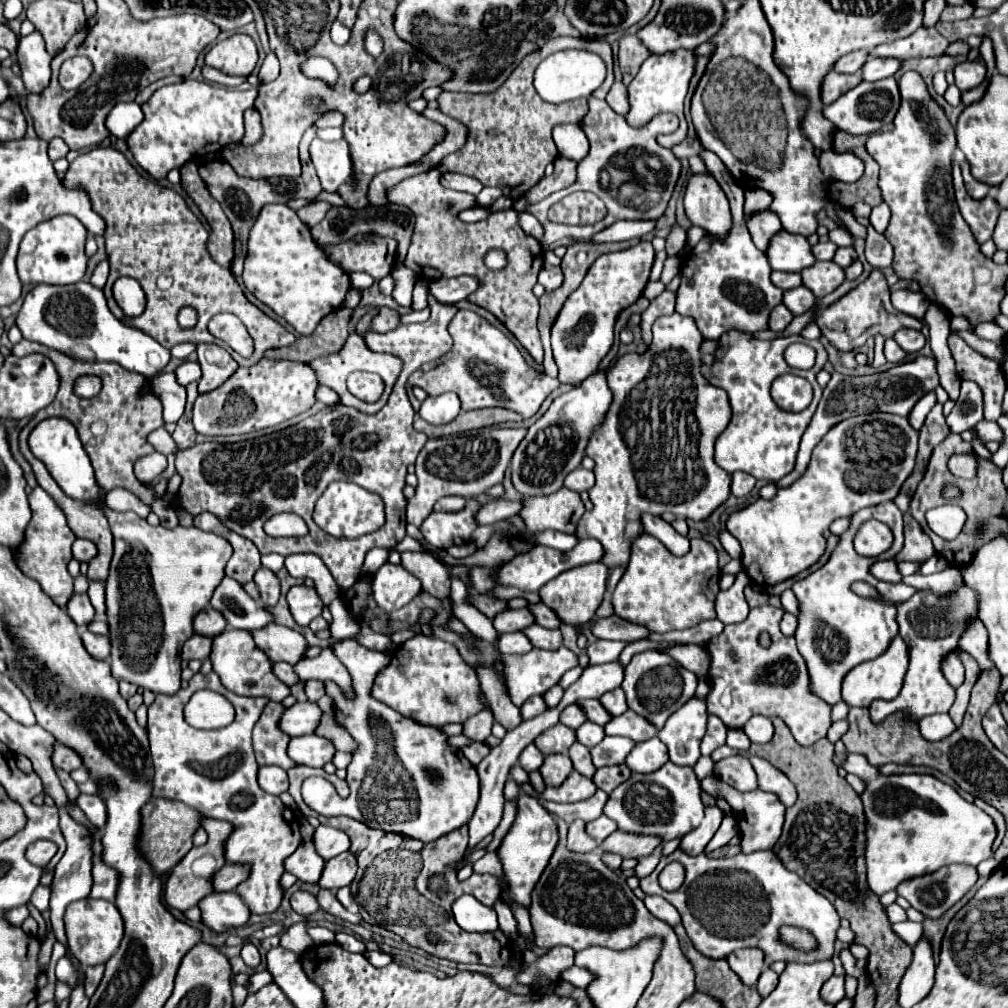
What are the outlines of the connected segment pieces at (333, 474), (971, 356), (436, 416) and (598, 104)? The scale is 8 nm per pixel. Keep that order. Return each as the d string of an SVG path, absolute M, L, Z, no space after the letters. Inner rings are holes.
M429 295L429 305L433 305L431 309L431 317L425 323L417 323L417 325L399 325L395 331L389 333L367 333L369 347L371 351L377 353L389 353L395 355L403 361L403 371L389 395L389 401L385 403L385 407L381 411L377 411L375 415L365 415L359 409L353 407L345 407L343 403L337 405L327 405L325 409L317 411L313 417L303 419L301 423L287 427L283 431L271 433L271 435L263 435L263 437L255 437L249 441L241 441L241 443L229 443L229 445L219 445L219 443L201 443L195 447L189 447L185 451L177 451L173 437L165 431L165 427L155 429L149 435L149 443L155 447L155 451L169 455L169 453L177 453L177 473L183 477L181 487L175 495L175 509L183 509L191 515L199 515L203 511L213 513L223 525L227 525L231 531L251 539L255 543L255 547L259 549L261 555L267 553L279 553L279 555L291 555L291 553L315 553L323 559L323 563L327 565L329 573L333 575L333 579L339 585L339 591L347 591L355 585L355 581L359 579L359 571L365 559L365 553L371 547L383 547L383 549L391 549L395 543L399 543L405 537L405 505L407 499L403 495L403 487L405 487L405 475L407 475L407 465L415 463L415 457L419 453L419 449L423 447L423 443L427 441L425 433L419 433L413 429L413 407L407 399L405 393L405 381L407 377L419 369L425 363L431 363L439 357L443 357L449 349L451 349L451 337L447 333L447 325L453 319L453 315L457 313L457 309L453 305L441 305L437 303L431 295ZM335 479L341 481L351 481L357 483L359 487L367 489L367 491L377 491L383 497L385 503L385 515L387 521L385 525L375 531L375 533L367 533L359 539L335 539L331 535L327 535L325 531L321 531L319 527L315 527L311 513L313 513L313 505L317 501L317 497L327 489L327 485ZM281 511L291 511L297 513L299 517L303 517L303 521L309 525L309 533L303 537L271 537L263 531L263 523Z
M949 337L949 349L955 359L959 377L975 381L981 387L985 419L997 421L1002 415L1002 402L1007 387L1000 365L979 355L959 337Z
M443 393L439 397L427 397L421 405L419 415L431 425L443 425L453 421L461 411L459 397L455 393Z
M591 97L589 113L581 121L581 129L585 131L585 135L591 143L591 149L589 149L589 155L577 165L577 181L571 187L557 191L531 207L525 205L523 199L517 199L513 203L513 207L533 213L537 217L537 221L543 225L543 237L539 239L541 247L549 247L561 237L589 239L593 233L609 227L611 223L615 223L619 219L631 219L631 221L659 219L671 199L673 187L675 187L679 171L681 171L681 163L669 149L661 147L655 141L655 137L659 133L671 133L677 127L679 127L679 119L671 113L659 113L651 119L651 123L647 123L643 127L631 127L627 123L627 119L623 115L617 115L605 101ZM573 191L593 191L601 201L607 201L605 219L599 223L581 225L581 227L551 223L547 219L547 209L553 203L557 203L561 197L565 197Z

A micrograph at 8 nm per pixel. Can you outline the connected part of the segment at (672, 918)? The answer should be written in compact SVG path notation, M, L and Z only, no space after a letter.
M647 895L643 903L645 903L645 907L649 909L649 913L651 913L653 917L665 921L667 925L675 927L677 923L681 923L681 917L679 917L677 909L675 909L671 903L663 901L661 897L657 897L657 895Z

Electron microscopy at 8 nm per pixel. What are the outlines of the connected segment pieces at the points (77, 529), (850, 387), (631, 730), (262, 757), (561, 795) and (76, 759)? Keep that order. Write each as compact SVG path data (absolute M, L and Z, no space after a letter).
M35 417L21 429L21 433L19 433L19 449L21 449L23 457L31 463L39 487L43 487L43 489L55 499L55 503L59 503L59 507L61 507L63 513L67 515L67 521L69 521L71 531L73 531L77 537L85 537L85 539L89 539L89 541L93 541L93 543L97 545L99 555L89 563L89 573L87 573L87 577L89 577L89 579L101 579L101 581L105 581L105 579L107 579L107 571L109 571L109 563L111 563L111 557L113 557L113 537L111 537L111 531L109 531L109 523L107 523L105 511L99 507L99 503L85 503L85 501L69 499L67 495L63 495L63 491L57 487L57 483L53 481L53 477L51 477L51 475L47 473L47 469L43 467L43 463L39 463L39 461L31 455L31 451L29 451L29 447L27 447L27 435L29 435L29 431L31 431L33 427L35 427Z
M915 357L913 361L895 365L883 373L875 373L875 375L863 375L863 377L847 377L841 373L833 373L831 381L825 387L825 393L819 401L819 407L807 427L807 431L803 433L801 439L801 447L799 447L799 455L795 461L795 469L785 475L777 487L789 487L793 481L797 481L803 471L807 469L807 463L811 459L811 451L813 447L821 441L821 437L839 421L847 419L847 417L855 417L855 415L865 415L865 413L873 413L873 411L883 411L883 413L893 413L899 417L907 417L909 411L913 409L913 405L929 391L933 391L939 385L939 375L935 371L935 359L933 357Z
M631 709L619 717L613 717L603 729L605 729L605 735L627 737L635 743L647 741L657 735L655 727L651 727L651 723L645 723L645 719L641 715L635 715L635 711L631 711Z
M269 701L265 705L265 709L253 729L253 751L255 751L259 765L279 765L283 769L289 769L289 767L293 767L291 759L285 753L289 735L285 735L277 727L281 713L283 713L281 703Z
M571 771L571 775L559 785L559 787L547 787L543 793L538 794L529 783L524 783L521 789L538 799L547 799L547 801L555 801L555 803L575 803L575 801L585 801L587 797L593 795L593 791L597 789L591 779L579 775L577 771Z
M55 743L53 765L65 769L67 773L71 773L71 771L75 771L75 769L79 769L83 765L83 757L75 749L71 749L71 747L63 745L63 743Z

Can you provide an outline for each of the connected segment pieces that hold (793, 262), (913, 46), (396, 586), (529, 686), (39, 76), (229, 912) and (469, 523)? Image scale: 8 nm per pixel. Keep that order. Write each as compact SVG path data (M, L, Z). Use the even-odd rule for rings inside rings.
M779 231L773 235L767 247L769 265L775 271L801 271L815 263L811 255L811 245L803 235L791 235L787 231Z
M921 27L913 35L897 39L895 43L879 45L869 53L873 57L893 57L893 59L913 59L913 57L937 57L943 55L949 41L933 27Z
M385 563L371 581L371 595L377 607L390 614L407 605L421 589L419 579L415 579L401 565Z
M559 647L557 651L533 649L525 655L503 655L503 663L505 663L505 679L507 679L509 697L517 707L521 707L529 697L543 695L553 685L557 685L565 671L577 667L577 655L567 647Z
M39 31L21 37L17 47L17 61L25 89L29 93L41 93L49 85L51 55L45 51L45 43Z
M235 891L211 893L203 899L203 903L199 903L199 909L203 925L215 933L225 933L241 927L249 919L249 909Z
M467 501L467 507L457 513L445 513L445 511L433 511L421 525L423 537L439 547L439 549L449 549L451 545L461 545L467 543L473 529L475 521L473 515L479 509L477 501Z

